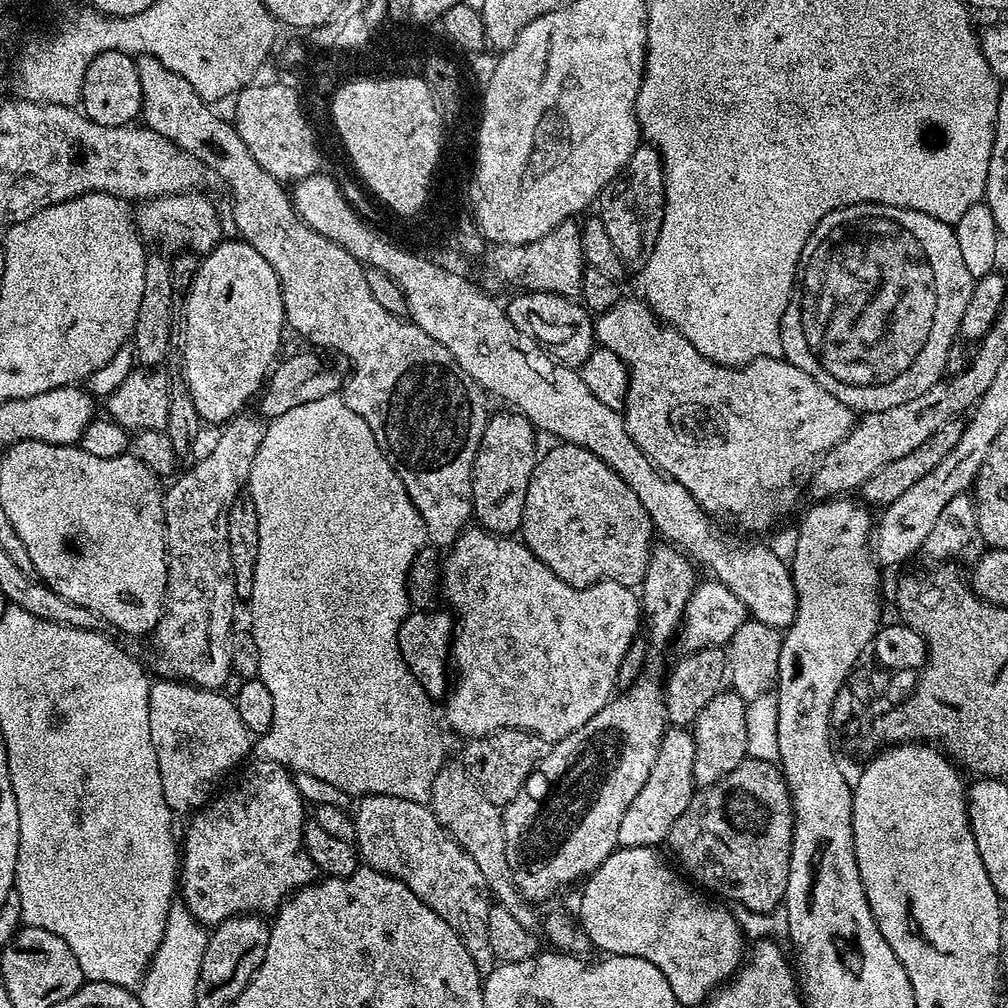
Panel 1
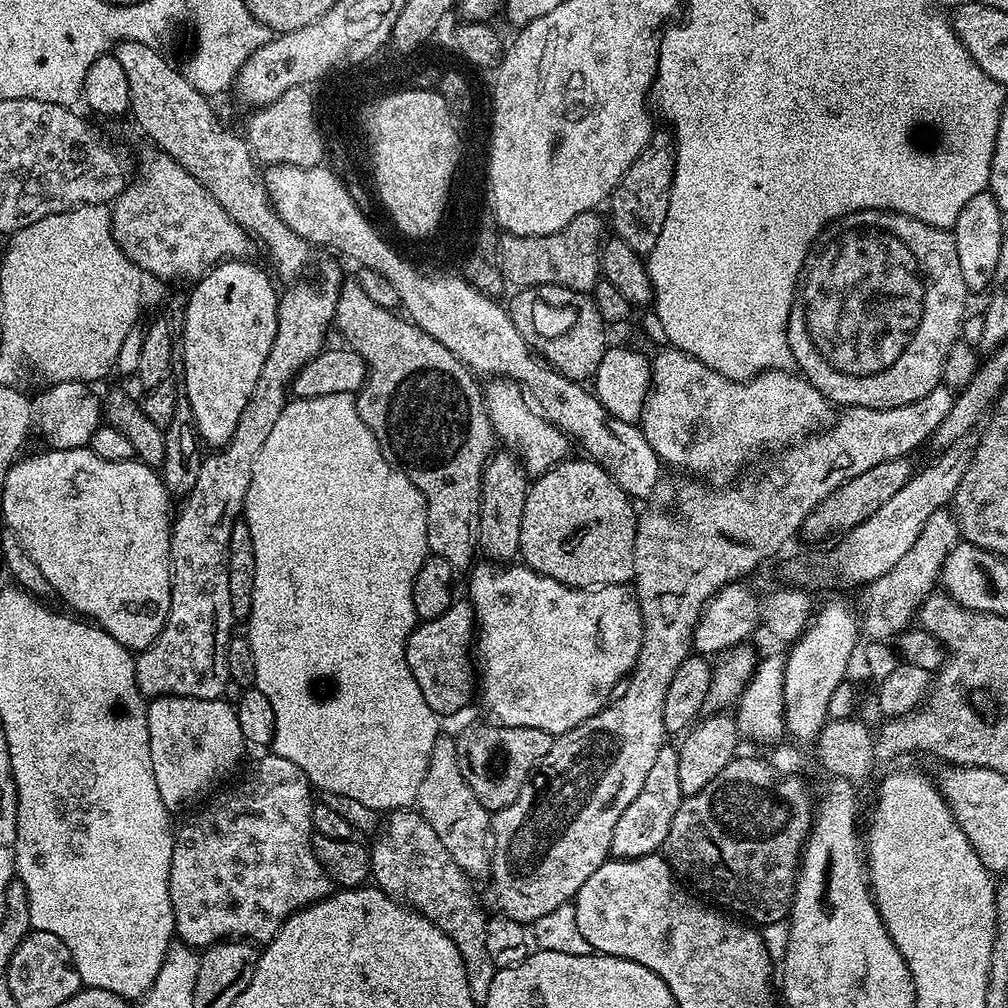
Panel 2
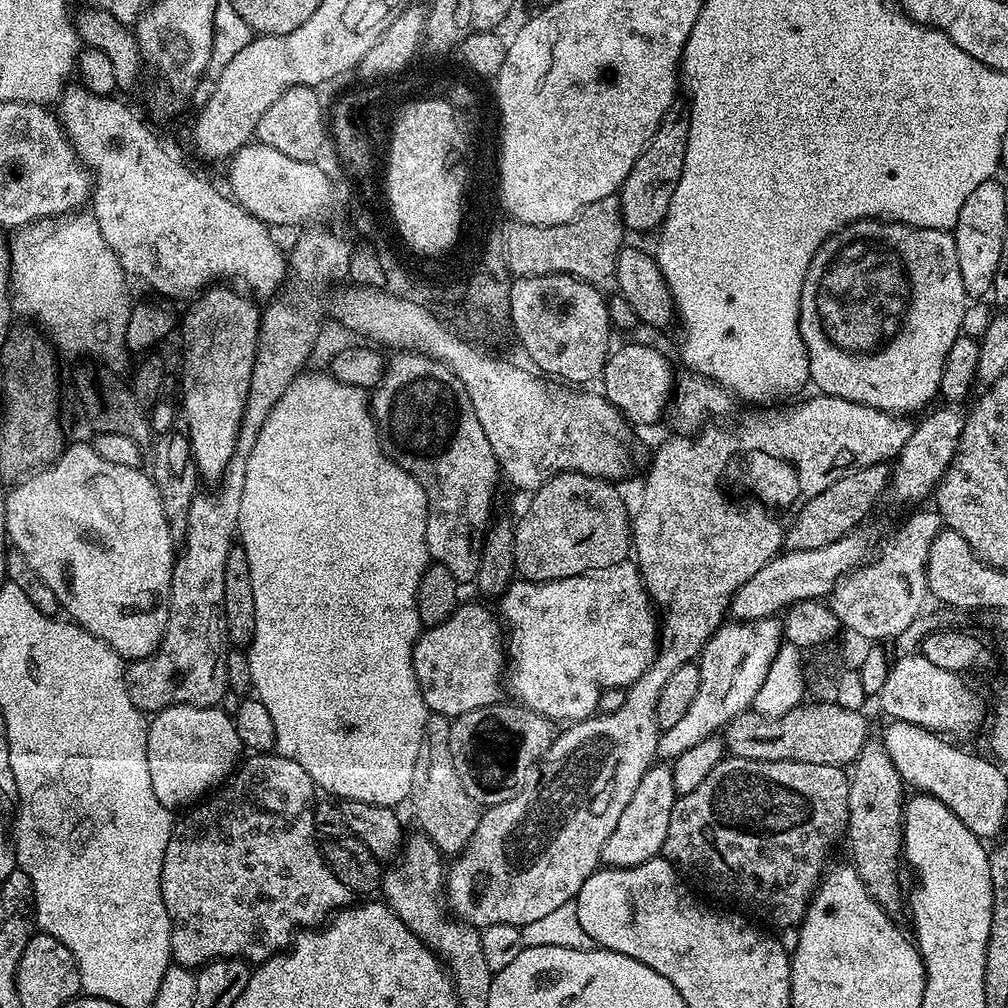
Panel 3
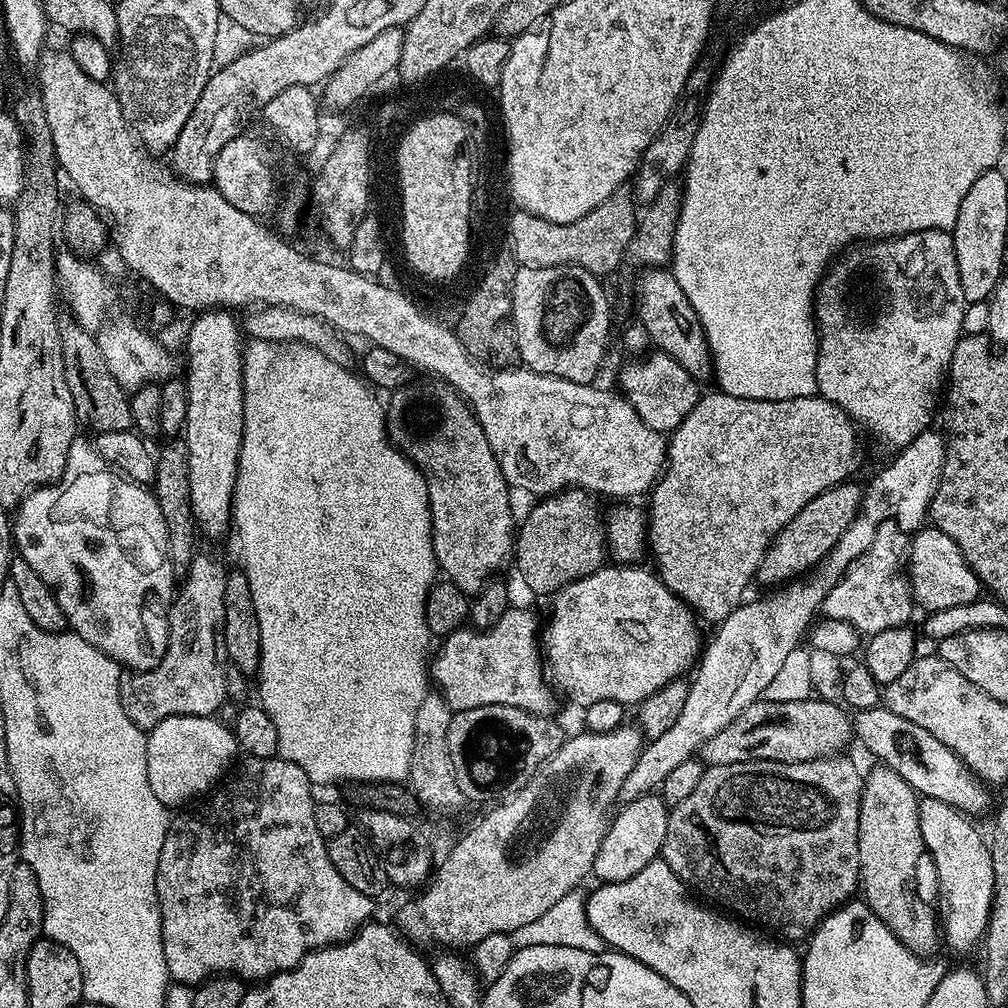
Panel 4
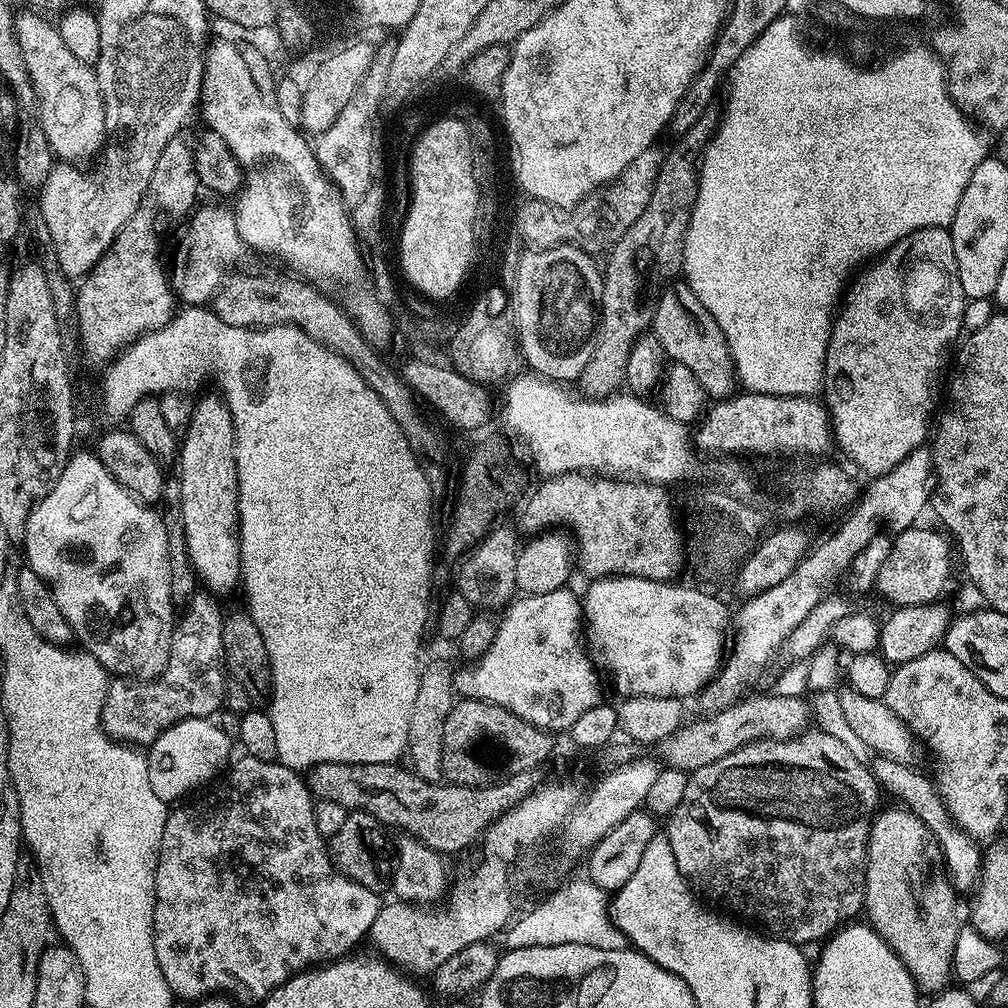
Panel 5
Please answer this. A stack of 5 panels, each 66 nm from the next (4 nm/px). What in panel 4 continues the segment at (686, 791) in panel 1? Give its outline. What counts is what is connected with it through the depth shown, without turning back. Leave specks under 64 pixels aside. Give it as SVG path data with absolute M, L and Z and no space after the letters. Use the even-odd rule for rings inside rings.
M647 794L645 796L639 796L638 798L627 801L623 807L624 809L620 813L617 811L611 817L608 829L604 831L604 837L598 846L598 854L594 858L594 866L591 870L591 875L593 877L597 876L597 881L605 884L626 882L626 878L634 878L634 874L638 874L638 870L650 866L650 862L657 859L664 851L670 808L669 805L664 803L663 795Z

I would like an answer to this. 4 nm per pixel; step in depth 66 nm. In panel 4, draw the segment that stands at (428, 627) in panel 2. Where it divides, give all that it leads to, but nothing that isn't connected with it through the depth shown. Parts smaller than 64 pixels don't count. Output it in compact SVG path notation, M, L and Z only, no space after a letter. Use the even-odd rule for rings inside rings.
M512 606L492 628L480 631L465 626L443 637L439 644L440 649L434 652L430 664L430 676L441 698L453 712L501 704L518 706L535 716L548 716L551 713L556 700L546 679L534 613Z

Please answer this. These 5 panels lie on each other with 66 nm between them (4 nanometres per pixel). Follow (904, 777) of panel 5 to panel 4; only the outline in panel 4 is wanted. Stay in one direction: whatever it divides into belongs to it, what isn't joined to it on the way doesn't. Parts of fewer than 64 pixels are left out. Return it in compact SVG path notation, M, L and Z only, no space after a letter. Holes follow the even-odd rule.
M936 799L920 800L920 829L924 844L932 856L938 874L938 912L942 917L945 945L964 952L981 943L988 916L992 913L994 866L992 849L963 812Z

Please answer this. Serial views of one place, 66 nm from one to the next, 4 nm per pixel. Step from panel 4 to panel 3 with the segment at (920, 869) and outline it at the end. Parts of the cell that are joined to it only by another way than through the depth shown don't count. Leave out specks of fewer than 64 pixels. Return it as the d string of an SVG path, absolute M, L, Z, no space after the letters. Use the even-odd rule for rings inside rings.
M879 739L876 740L866 740L850 772L846 844L848 840L852 847L851 863L868 887L868 892L885 909L892 910L900 900L900 884L896 881L896 871L902 865L906 785L895 769L885 745Z

